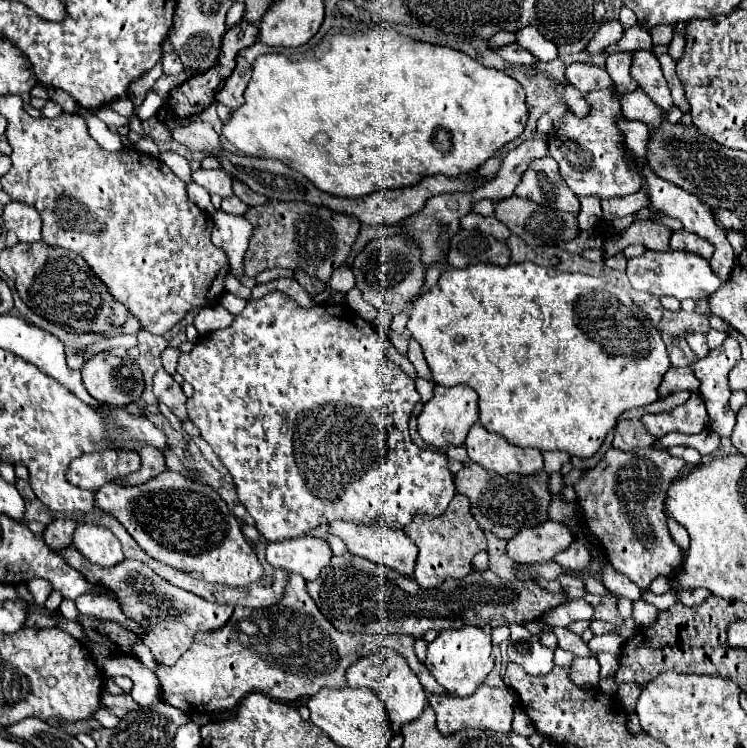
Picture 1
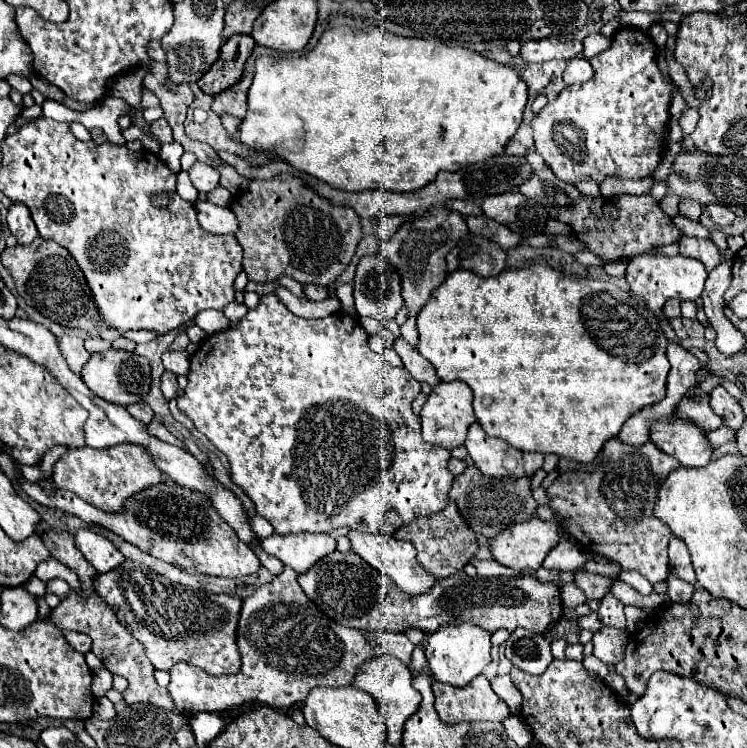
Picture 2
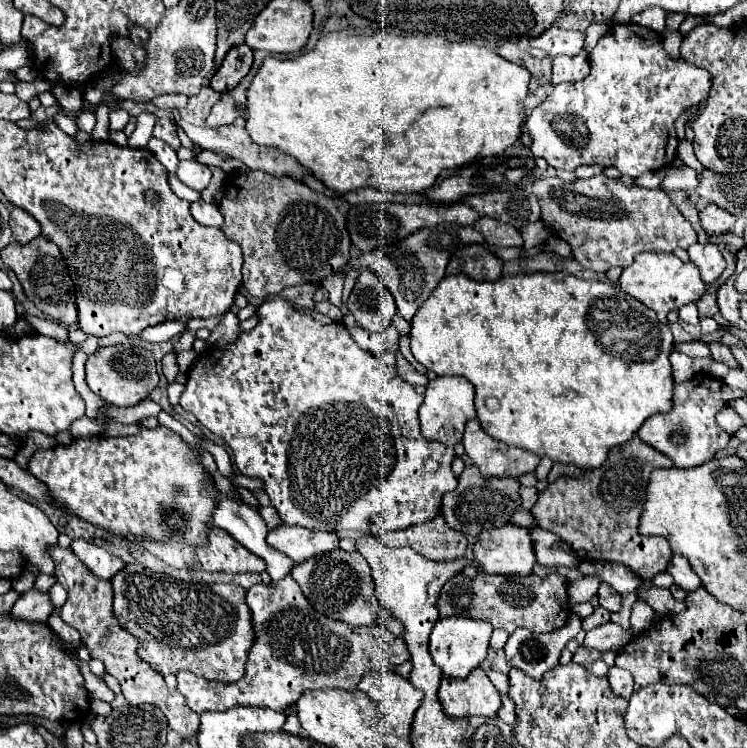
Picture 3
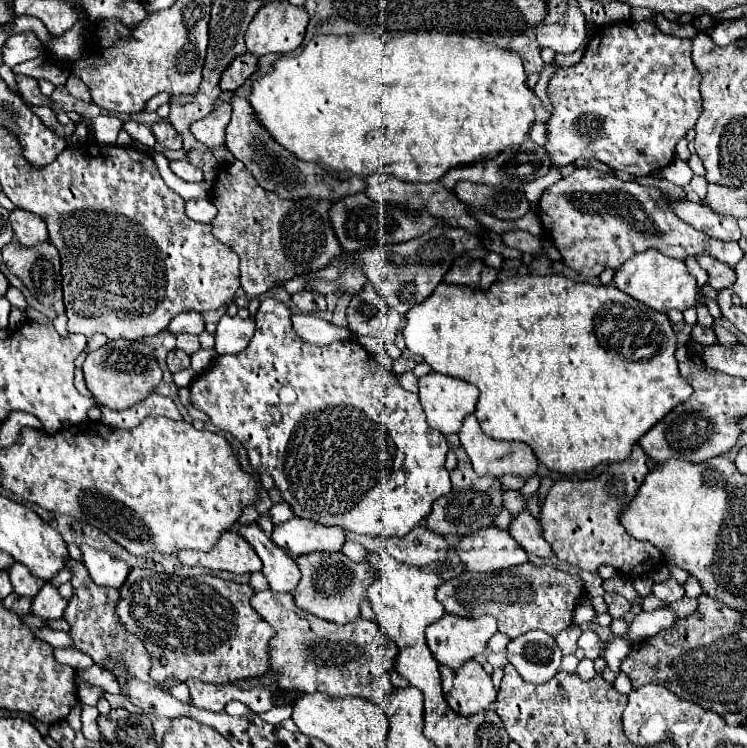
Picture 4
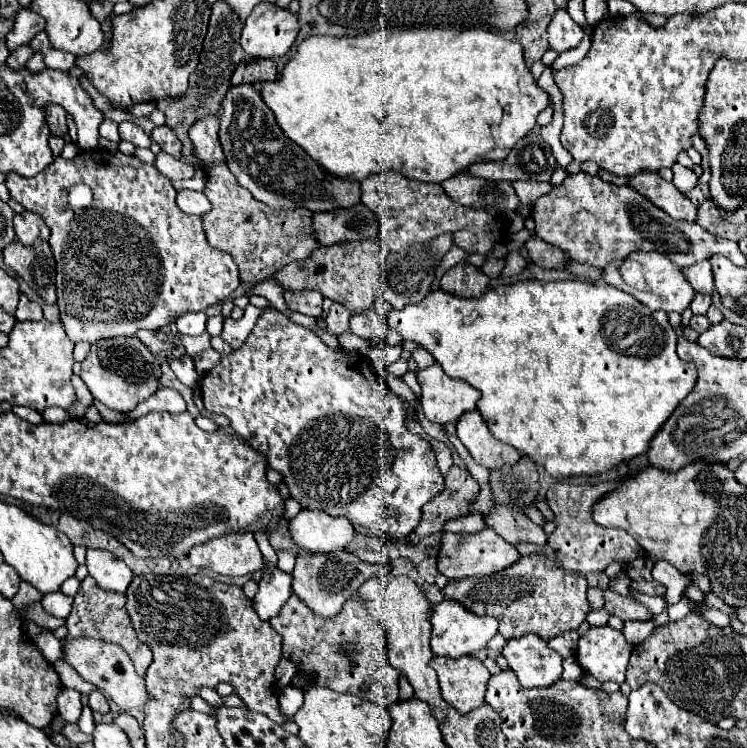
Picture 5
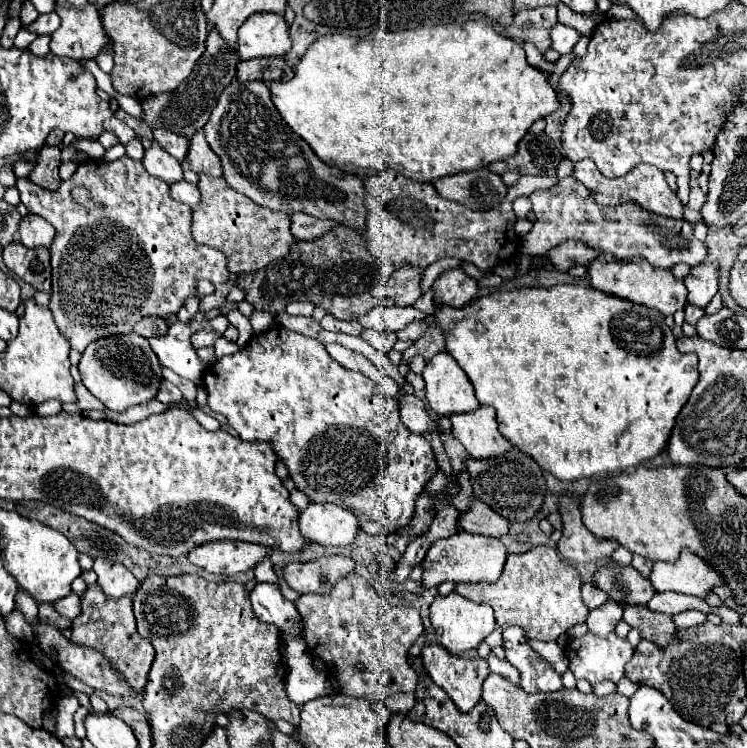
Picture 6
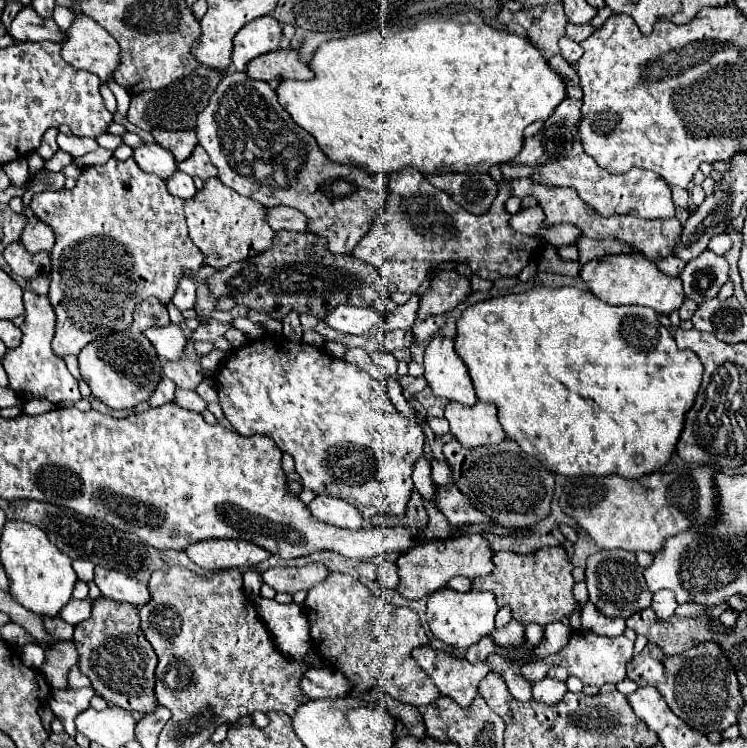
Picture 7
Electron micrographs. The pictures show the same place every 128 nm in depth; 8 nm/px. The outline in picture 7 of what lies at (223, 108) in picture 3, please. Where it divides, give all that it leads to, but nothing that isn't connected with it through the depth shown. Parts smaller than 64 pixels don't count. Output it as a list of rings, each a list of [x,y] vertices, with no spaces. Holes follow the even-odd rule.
[[[200,146],[194,148],[194,152],[192,152],[192,156],[190,156],[188,160],[184,160],[184,162],[178,164],[178,170],[186,172],[186,174],[190,174],[190,176],[200,176],[202,180],[214,178],[214,176],[218,174],[216,168],[212,166],[212,162],[208,160],[208,154],[206,154],[204,148],[200,148]]]

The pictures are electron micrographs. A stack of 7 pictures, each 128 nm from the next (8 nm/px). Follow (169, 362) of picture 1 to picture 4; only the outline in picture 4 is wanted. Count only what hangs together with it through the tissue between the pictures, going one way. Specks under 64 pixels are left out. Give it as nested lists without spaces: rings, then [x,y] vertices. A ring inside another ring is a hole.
[[[196,350],[192,356],[192,370],[196,372],[196,374],[202,374],[204,370],[208,370],[210,366],[212,366],[212,362],[216,360],[216,352],[212,352],[212,350]]]

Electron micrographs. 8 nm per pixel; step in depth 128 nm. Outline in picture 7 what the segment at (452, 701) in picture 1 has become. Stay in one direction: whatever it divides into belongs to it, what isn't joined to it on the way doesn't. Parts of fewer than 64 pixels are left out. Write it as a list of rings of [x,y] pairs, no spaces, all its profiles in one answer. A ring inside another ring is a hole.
[[[424,644],[424,648],[414,648],[412,658],[428,674],[436,688],[462,708],[472,704],[478,694],[480,680],[490,672],[486,662],[470,664],[466,658],[448,656],[430,644]]]

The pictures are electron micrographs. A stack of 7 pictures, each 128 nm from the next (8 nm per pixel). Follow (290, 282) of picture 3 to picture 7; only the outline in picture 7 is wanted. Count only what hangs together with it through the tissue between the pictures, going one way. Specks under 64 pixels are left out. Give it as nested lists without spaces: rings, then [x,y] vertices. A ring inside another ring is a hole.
[[[218,178],[206,180],[204,188],[184,204],[184,212],[192,242],[206,254],[206,264],[216,270],[272,248],[276,232],[268,224],[264,204],[256,204],[256,200],[228,190]]]

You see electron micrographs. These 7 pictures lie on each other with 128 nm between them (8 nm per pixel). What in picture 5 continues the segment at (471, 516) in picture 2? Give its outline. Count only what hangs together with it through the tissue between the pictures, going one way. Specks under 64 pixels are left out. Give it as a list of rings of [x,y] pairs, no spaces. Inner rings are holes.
[[[452,466],[446,476],[444,492],[424,504],[422,520],[414,532],[424,538],[442,532],[448,520],[472,514],[472,504],[478,498],[478,492],[480,484],[470,476],[470,472],[464,466]]]

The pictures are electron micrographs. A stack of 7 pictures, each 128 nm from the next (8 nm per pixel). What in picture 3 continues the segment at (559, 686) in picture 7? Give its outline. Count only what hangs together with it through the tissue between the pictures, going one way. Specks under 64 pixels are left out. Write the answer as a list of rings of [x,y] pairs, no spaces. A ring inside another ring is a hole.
[[[572,612],[566,626],[556,632],[536,634],[526,628],[516,628],[504,646],[506,660],[530,678],[540,680],[546,670],[558,664],[562,648],[580,632],[580,628],[580,616],[576,612]]]

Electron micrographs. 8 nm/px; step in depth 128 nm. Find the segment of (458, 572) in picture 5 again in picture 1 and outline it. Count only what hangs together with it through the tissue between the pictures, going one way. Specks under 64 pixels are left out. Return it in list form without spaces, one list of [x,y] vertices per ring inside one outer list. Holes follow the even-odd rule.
[[[546,520],[534,528],[520,530],[508,542],[508,556],[520,564],[550,562],[558,552],[564,552],[572,544],[574,534],[570,526],[554,520]]]

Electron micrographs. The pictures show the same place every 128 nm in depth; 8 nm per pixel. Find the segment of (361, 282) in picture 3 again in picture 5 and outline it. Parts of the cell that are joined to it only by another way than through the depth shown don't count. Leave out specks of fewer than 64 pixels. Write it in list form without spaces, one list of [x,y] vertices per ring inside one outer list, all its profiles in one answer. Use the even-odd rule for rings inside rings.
[[[368,308],[368,312],[360,312],[350,318],[350,332],[364,340],[380,340],[388,334],[388,326],[376,308]]]

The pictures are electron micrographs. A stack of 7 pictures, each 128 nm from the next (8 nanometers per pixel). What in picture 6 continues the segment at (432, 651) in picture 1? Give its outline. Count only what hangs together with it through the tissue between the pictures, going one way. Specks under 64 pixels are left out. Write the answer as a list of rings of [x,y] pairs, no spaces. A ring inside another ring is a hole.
[[[452,592],[448,596],[438,596],[430,606],[430,622],[434,628],[436,642],[448,650],[450,654],[462,654],[472,648],[478,648],[478,644],[496,628],[494,612],[488,604],[474,604],[472,600]]]

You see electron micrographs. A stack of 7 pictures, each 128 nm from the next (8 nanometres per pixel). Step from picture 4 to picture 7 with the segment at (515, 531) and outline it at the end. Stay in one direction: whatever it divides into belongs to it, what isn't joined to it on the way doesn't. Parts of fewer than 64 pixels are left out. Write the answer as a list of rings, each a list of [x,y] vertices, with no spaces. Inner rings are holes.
[[[456,486],[438,488],[436,506],[448,518],[452,528],[460,528],[460,524],[478,524],[480,520],[486,520],[486,524],[494,524],[490,516],[484,516],[482,512],[472,508],[470,500]]]

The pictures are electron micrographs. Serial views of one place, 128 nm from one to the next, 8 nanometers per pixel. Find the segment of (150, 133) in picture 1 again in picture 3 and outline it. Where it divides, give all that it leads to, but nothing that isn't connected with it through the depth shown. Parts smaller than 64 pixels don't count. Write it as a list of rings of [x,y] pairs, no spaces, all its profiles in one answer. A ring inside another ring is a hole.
[[[158,118],[156,126],[154,126],[154,136],[164,140],[168,146],[172,146],[174,150],[180,148],[180,140],[176,136],[176,124],[170,118]]]

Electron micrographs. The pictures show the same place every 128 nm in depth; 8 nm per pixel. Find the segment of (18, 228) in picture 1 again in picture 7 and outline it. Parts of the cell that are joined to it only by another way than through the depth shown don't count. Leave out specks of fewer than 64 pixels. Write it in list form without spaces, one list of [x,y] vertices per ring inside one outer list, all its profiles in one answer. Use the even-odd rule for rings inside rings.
[[[30,220],[20,236],[20,242],[26,246],[28,252],[50,252],[54,246],[54,232],[48,224],[44,224],[42,220]]]

